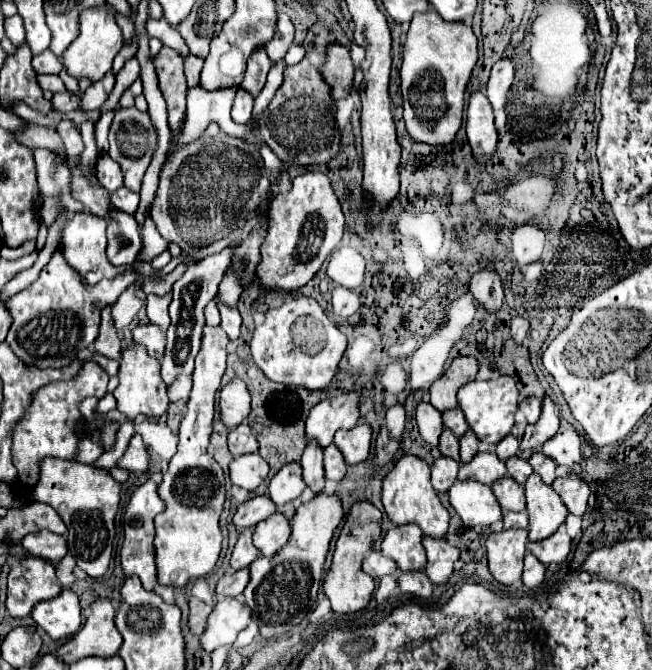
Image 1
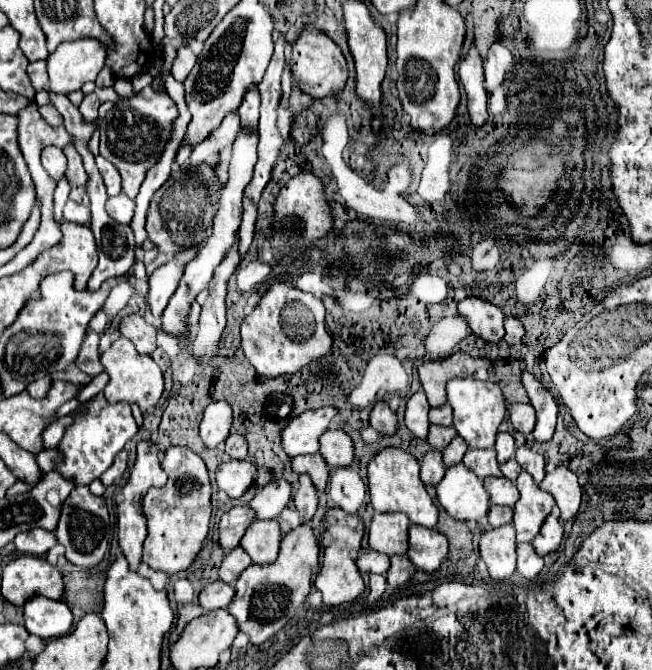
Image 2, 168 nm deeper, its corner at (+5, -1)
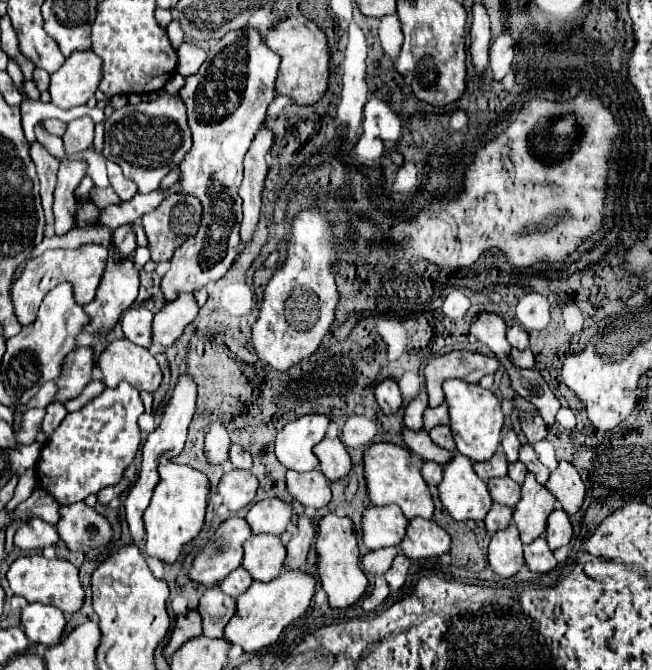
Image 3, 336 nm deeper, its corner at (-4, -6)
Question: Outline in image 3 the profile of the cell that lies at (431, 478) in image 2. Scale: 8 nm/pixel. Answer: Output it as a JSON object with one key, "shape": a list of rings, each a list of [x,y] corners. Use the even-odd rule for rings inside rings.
{"shape":[[[423,462],[421,466],[421,476],[429,486],[437,486],[443,478],[443,466],[435,464],[435,462]]]}

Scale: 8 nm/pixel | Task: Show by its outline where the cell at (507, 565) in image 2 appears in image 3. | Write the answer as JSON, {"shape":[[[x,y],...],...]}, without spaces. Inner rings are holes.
{"shape":[[[511,524],[493,534],[489,542],[489,566],[503,578],[515,576],[523,566],[523,542],[517,528]]]}

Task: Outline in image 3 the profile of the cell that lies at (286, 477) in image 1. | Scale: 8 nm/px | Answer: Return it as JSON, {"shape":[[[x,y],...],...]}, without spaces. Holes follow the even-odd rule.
{"shape":[[[267,498],[251,506],[245,520],[251,526],[253,534],[275,534],[281,536],[285,526],[291,520],[291,506],[281,502],[279,498]]]}

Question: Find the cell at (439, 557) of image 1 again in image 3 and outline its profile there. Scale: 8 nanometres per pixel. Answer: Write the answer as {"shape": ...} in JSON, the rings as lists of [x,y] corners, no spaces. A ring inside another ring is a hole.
{"shape":[[[415,518],[415,520],[409,520],[407,534],[401,540],[399,548],[403,550],[403,554],[407,554],[413,560],[431,558],[431,556],[441,556],[449,552],[451,538],[443,528],[435,524],[435,520]]]}

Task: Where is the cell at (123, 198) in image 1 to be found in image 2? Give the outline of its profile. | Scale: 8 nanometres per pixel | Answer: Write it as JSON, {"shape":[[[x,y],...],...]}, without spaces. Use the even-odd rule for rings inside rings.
{"shape":[[[120,193],[116,197],[108,197],[106,211],[118,223],[130,223],[132,221],[132,215],[134,215],[134,201],[130,201],[124,193]]]}

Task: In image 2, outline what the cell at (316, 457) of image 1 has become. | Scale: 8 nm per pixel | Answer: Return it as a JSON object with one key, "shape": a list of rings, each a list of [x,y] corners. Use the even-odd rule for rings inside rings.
{"shape":[[[300,475],[298,491],[294,495],[294,505],[302,517],[302,523],[308,523],[318,507],[318,491],[314,491],[314,483],[310,483],[310,475]]]}

